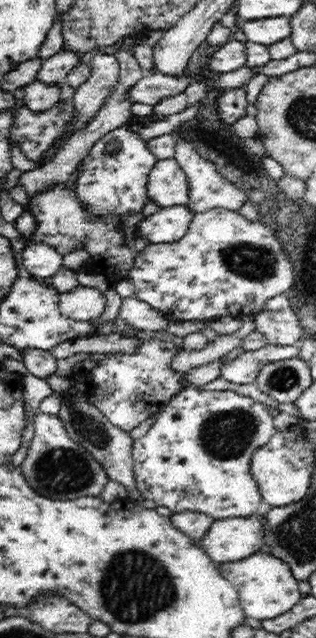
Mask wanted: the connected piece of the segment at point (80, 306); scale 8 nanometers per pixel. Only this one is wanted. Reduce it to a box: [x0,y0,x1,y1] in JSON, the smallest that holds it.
[59,285,106,321]

